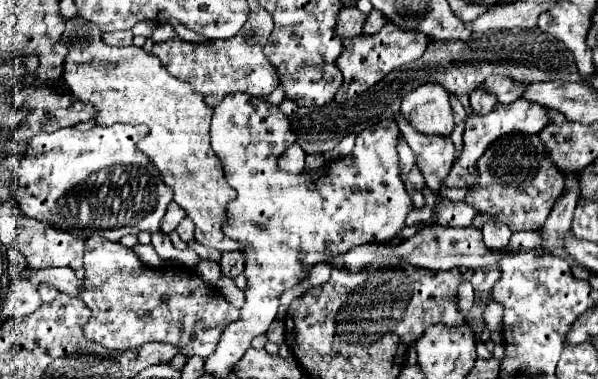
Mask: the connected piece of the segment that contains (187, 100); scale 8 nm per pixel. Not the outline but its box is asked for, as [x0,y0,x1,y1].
[64,18,238,250]

